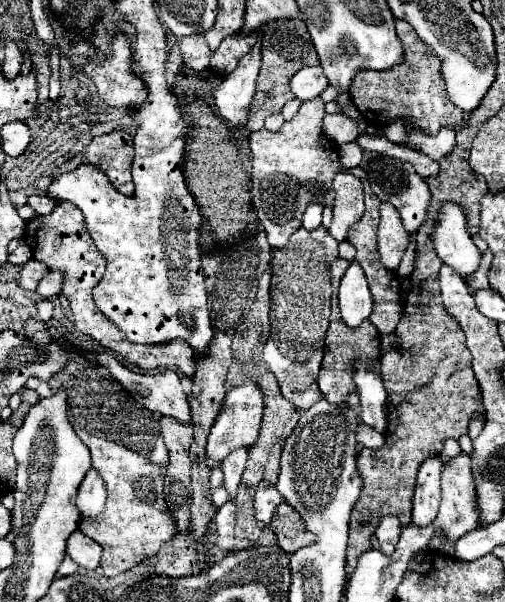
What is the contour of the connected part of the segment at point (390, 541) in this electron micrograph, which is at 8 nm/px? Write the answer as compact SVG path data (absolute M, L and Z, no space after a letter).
M385 515L381 519L381 523L377 525L377 531L375 531L375 537L379 539L379 545L381 545L379 551L383 555L391 555L395 551L395 547L397 547L399 535L401 535L399 519L395 515Z

